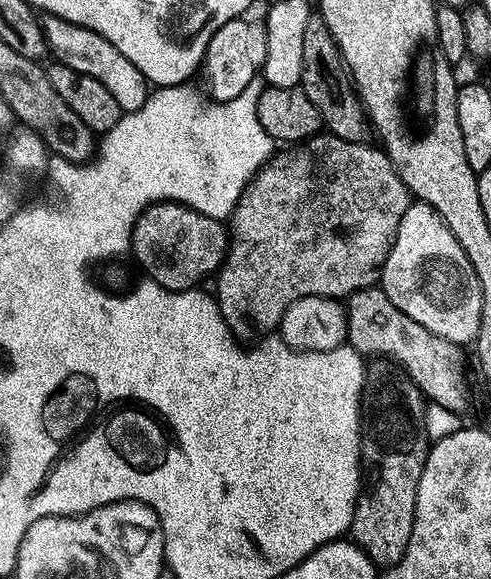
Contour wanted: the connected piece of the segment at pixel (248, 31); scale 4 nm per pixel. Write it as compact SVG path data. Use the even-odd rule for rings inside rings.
M237 19L218 27L204 52L202 74L208 84L207 96L214 101L229 101L246 91L261 76L266 58L266 30L259 20Z

